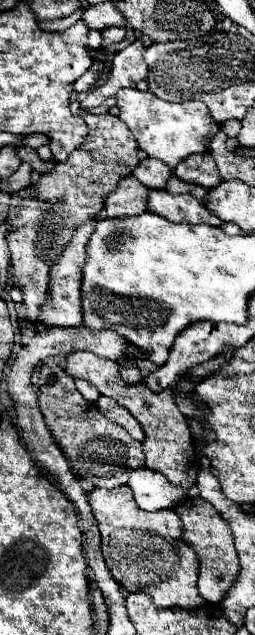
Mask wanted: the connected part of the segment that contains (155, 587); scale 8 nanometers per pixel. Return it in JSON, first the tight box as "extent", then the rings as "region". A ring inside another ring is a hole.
{"extent":[87,485,205,609],"region":[[[127,485],[115,489],[91,489],[87,493],[89,505],[95,513],[103,557],[113,579],[125,587],[129,593],[147,593],[153,603],[161,609],[199,609],[205,605],[197,591],[197,555],[183,541],[181,519],[173,509],[163,511],[143,511],[137,509],[131,489]],[[145,529],[149,529],[149,545],[145,545]]]}

